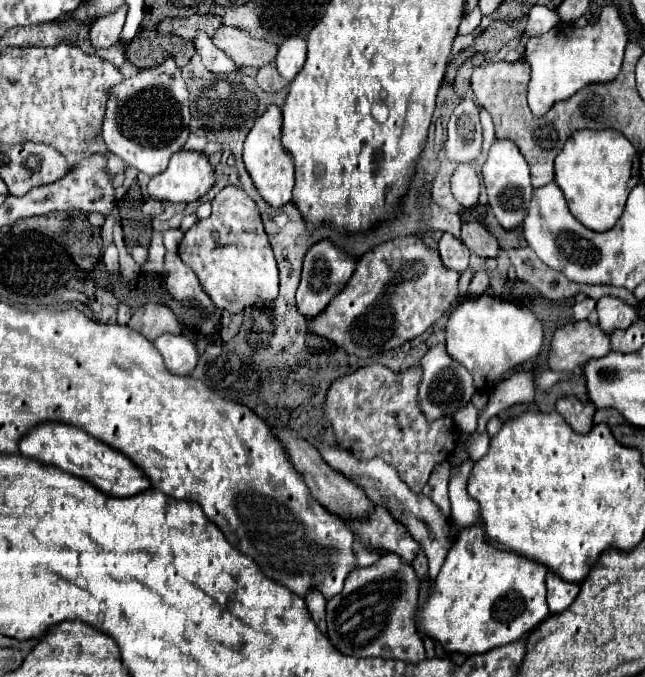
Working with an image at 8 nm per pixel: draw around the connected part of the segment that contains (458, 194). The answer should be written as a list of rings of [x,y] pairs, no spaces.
[[[471,164],[455,166],[453,178],[451,178],[451,190],[455,200],[463,208],[473,208],[479,202],[479,190],[481,190],[481,176]]]

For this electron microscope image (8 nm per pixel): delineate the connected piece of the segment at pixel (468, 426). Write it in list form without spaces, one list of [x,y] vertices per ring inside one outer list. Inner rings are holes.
[[[467,404],[463,410],[459,410],[453,416],[453,420],[455,420],[455,424],[457,424],[459,430],[463,430],[467,434],[473,434],[475,428],[477,428],[477,416],[479,416],[479,412],[475,410],[475,406],[473,404]]]

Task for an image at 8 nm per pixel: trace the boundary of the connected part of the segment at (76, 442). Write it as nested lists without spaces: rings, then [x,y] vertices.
[[[49,422],[49,424],[37,426],[21,440],[19,446],[21,446],[23,456],[37,460],[41,464],[59,468],[63,472],[69,472],[69,474],[93,484],[97,490],[101,490],[107,496],[127,498],[127,496],[135,496],[149,488],[147,476],[143,476],[143,472],[139,472],[139,468],[135,468],[135,464],[131,464],[131,460],[127,460],[123,454],[115,452],[111,446],[87,436],[83,430],[67,426],[67,424]]]

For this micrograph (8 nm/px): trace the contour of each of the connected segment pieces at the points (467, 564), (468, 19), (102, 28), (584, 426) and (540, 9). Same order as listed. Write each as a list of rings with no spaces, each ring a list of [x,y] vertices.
[[[475,524],[469,528],[459,530],[453,540],[451,550],[441,566],[439,576],[435,578],[435,588],[430,591],[429,600],[423,610],[417,612],[417,628],[429,634],[433,640],[441,642],[447,652],[461,652],[461,654],[479,654],[489,652],[491,648],[499,648],[503,644],[511,644],[519,640],[525,632],[533,630],[543,618],[549,616],[547,600],[545,600],[545,576],[549,568],[515,552],[497,550],[485,540],[483,524]]]
[[[475,8],[473,12],[463,16],[461,26],[459,26],[459,34],[471,34],[479,24],[481,24],[481,12],[479,12],[479,8]]]
[[[127,6],[119,8],[117,12],[99,18],[91,30],[89,30],[89,40],[93,48],[109,48],[119,40],[119,34],[123,30],[125,24],[125,14],[127,14]]]
[[[575,396],[561,398],[557,402],[557,412],[567,420],[567,424],[581,434],[587,434],[593,428],[593,412],[595,408],[591,404],[579,402]]]
[[[533,6],[529,10],[529,22],[525,32],[529,36],[541,36],[545,32],[549,32],[551,28],[555,28],[559,24],[559,14],[557,10],[551,10],[547,6]]]

